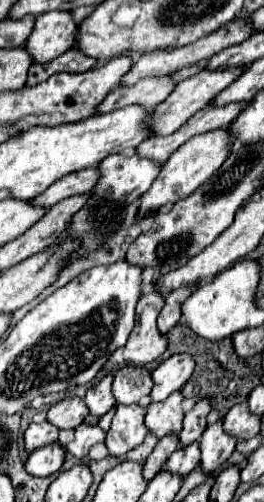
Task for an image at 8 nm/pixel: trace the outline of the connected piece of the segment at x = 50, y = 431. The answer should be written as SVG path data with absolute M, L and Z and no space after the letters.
M41 422L41 424L29 424L29 428L25 430L25 452L33 452L41 446L53 444L57 440L59 430L55 430L49 422Z

